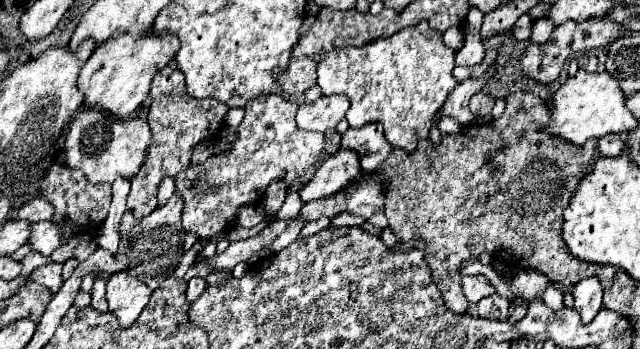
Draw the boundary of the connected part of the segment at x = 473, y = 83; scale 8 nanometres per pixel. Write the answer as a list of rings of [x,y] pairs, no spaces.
[[[491,65],[481,77],[465,79],[463,83],[459,83],[459,85],[453,89],[453,93],[449,95],[449,99],[445,101],[445,105],[443,105],[443,115],[441,115],[441,117],[445,117],[445,115],[455,117],[461,125],[473,123],[473,121],[475,121],[475,115],[473,115],[471,109],[469,109],[469,99],[471,99],[471,95],[479,93],[495,73],[497,73],[497,65]]]

